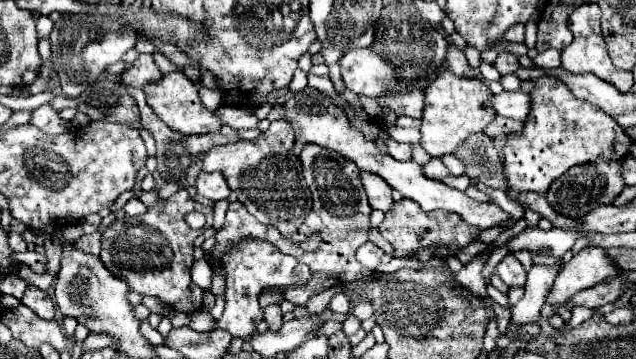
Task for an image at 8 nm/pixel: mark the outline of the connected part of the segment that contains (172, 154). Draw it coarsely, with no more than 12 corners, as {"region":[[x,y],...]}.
{"region":[[123,85],[157,141],[157,171],[181,187],[195,185],[211,145],[239,139],[223,125],[215,133],[179,135],[145,103],[141,89]]}

